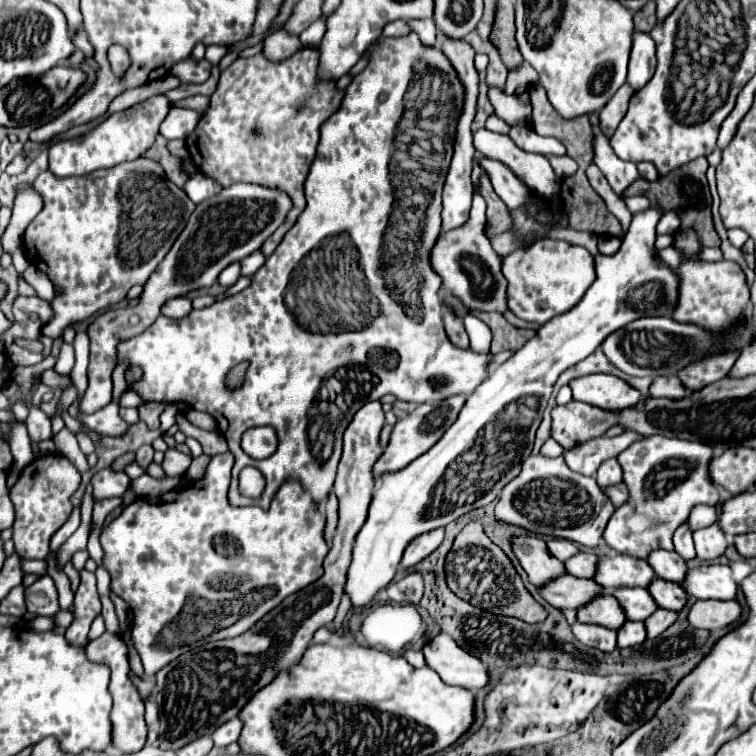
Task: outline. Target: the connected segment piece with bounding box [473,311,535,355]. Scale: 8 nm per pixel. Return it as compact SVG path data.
M473 311L473 315L477 315L481 321L485 321L493 333L491 355L497 355L501 351L517 351L535 335L533 329L521 331L521 329L513 327L499 313L477 313L477 311Z

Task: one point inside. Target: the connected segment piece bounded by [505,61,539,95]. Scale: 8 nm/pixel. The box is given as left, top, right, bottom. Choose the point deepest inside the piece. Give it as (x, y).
(523, 76)

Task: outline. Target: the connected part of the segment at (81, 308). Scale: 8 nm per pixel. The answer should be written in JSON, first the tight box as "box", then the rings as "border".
{"box":[23,159,195,339],"border":[[[135,159],[113,169],[103,169],[89,173],[85,177],[53,177],[43,171],[35,179],[33,187],[43,195],[43,211],[27,225],[23,233],[23,249],[31,265],[45,271],[53,285],[63,289],[63,295],[51,301],[53,317],[43,325],[41,335],[57,339],[67,325],[89,319],[101,309],[107,309],[127,297],[133,285],[143,285],[147,277],[155,271],[161,259],[171,249],[173,241],[181,233],[185,221],[195,209],[195,203],[185,197],[183,189],[173,185],[159,163],[151,159]]]}

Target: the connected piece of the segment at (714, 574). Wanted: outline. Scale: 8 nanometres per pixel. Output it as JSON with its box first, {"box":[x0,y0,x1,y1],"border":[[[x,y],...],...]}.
{"box":[681,565,737,599],"border":[[[701,565],[687,569],[681,587],[697,599],[735,599],[737,583],[731,577],[729,565]]]}

